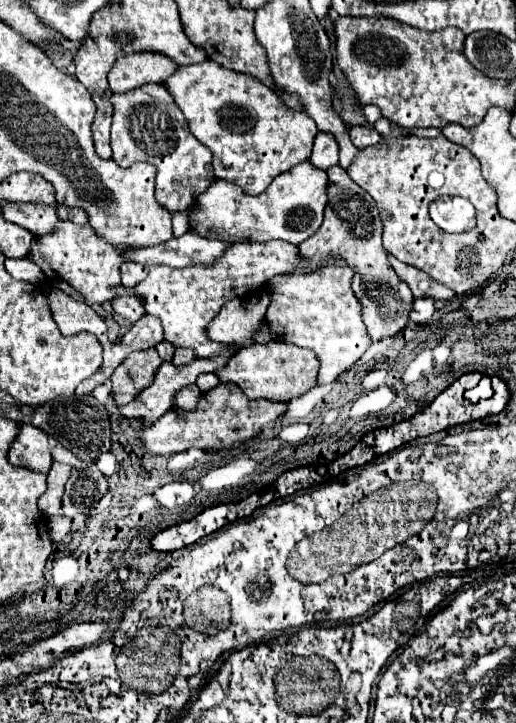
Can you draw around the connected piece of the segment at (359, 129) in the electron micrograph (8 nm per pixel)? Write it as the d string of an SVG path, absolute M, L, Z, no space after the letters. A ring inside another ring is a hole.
M354 126L350 128L350 140L356 148L368 148L374 146L380 140L380 134L372 126Z

